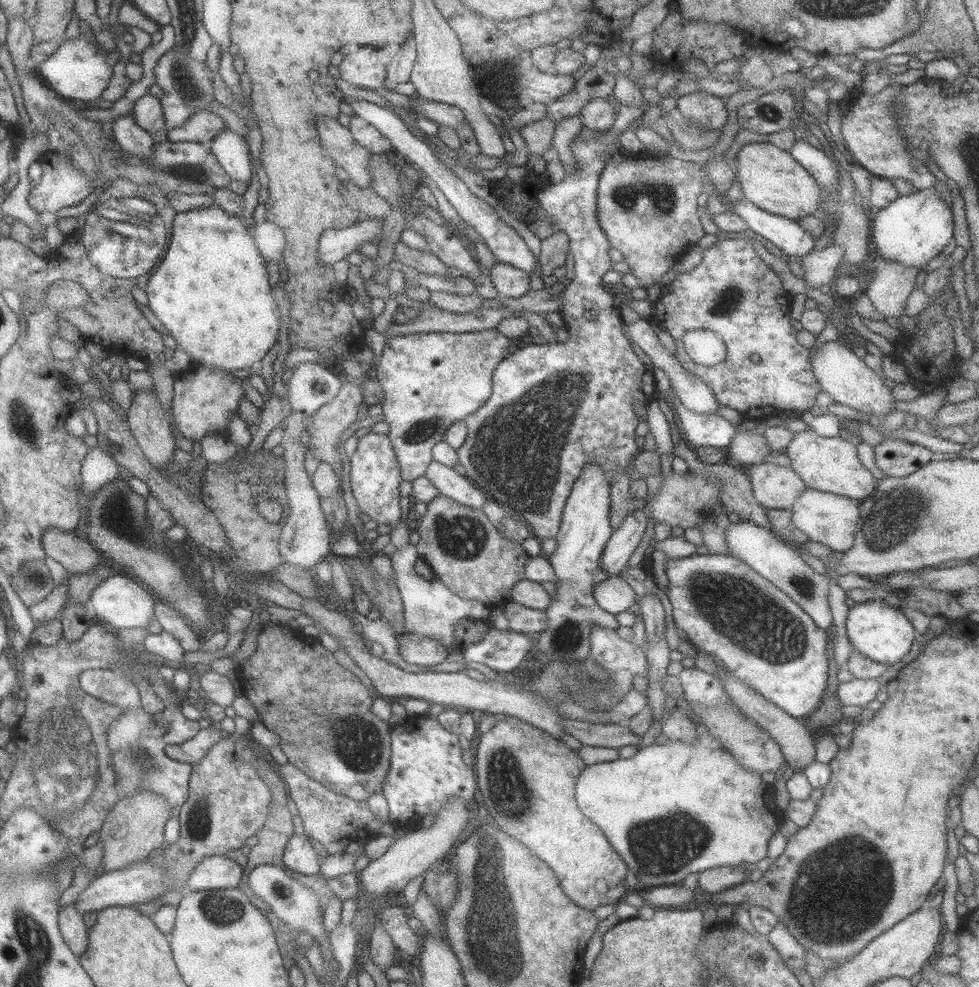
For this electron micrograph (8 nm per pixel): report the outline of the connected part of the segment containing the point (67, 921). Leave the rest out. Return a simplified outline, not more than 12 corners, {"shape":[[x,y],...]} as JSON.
{"shape":[[74,904],[59,912],[62,938],[77,956],[88,948],[89,928]]}

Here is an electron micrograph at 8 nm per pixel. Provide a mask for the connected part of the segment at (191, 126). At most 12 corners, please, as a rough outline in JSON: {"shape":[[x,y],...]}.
{"shape":[[212,110],[193,114],[182,126],[168,129],[174,142],[210,144],[228,129]]}

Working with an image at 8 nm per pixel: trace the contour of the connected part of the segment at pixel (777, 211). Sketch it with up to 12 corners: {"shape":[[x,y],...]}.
{"shape":[[770,143],[737,153],[745,200],[792,221],[814,215],[816,180]]}

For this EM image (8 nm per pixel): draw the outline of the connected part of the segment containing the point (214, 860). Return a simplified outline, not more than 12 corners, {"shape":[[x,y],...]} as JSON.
{"shape":[[210,856],[192,871],[187,892],[239,888],[242,866]]}

